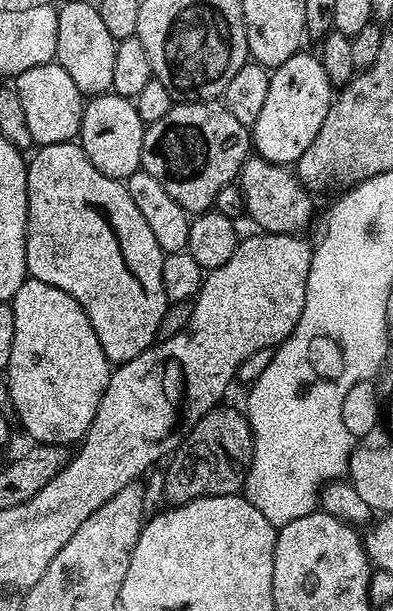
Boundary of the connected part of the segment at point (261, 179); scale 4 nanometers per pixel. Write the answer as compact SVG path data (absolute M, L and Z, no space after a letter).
M250 157L241 166L239 186L245 198L244 214L262 223L262 228L278 235L304 232L313 211L313 199L309 196L312 194L288 166L270 165L260 157Z

